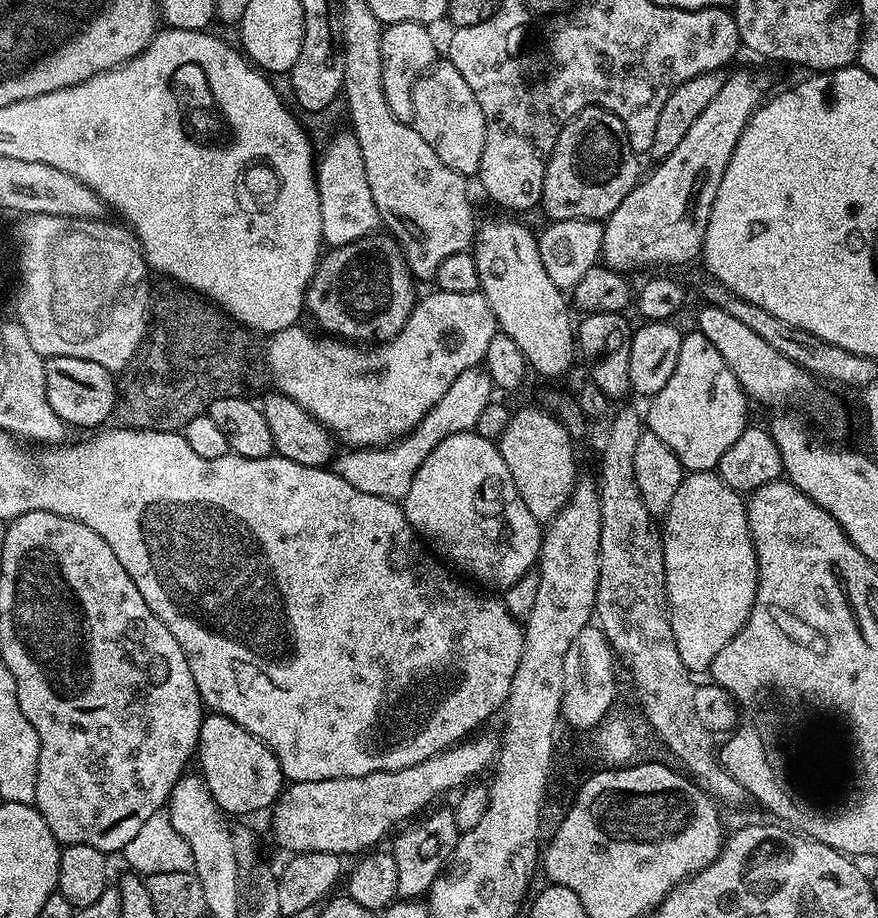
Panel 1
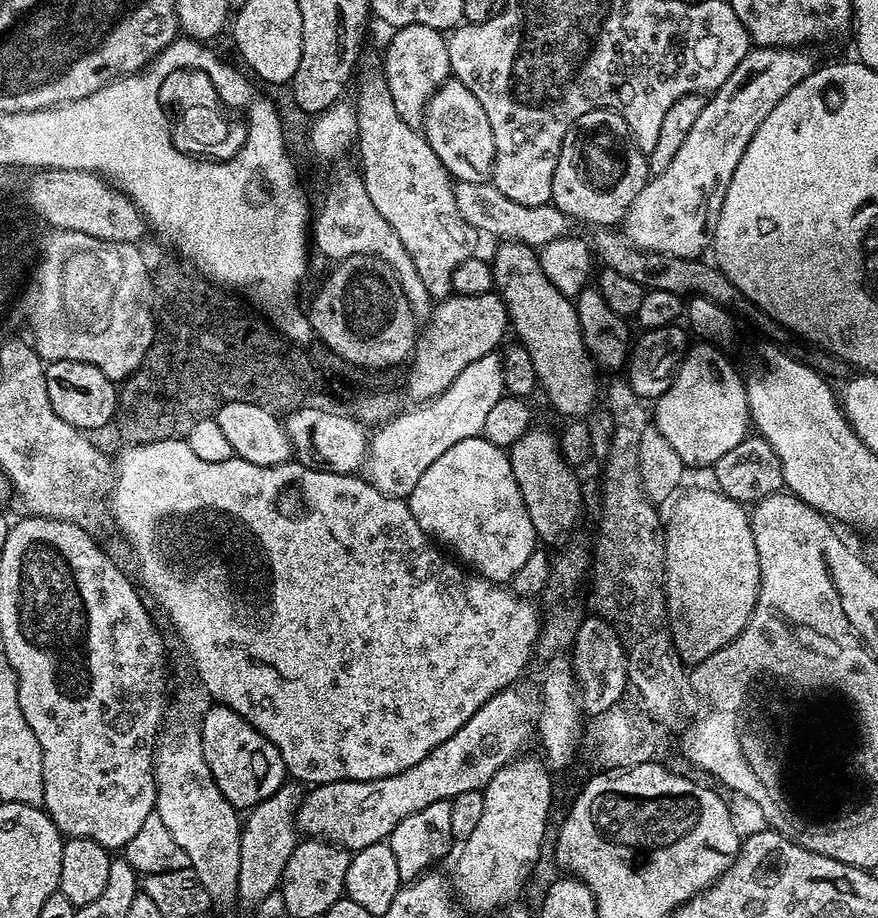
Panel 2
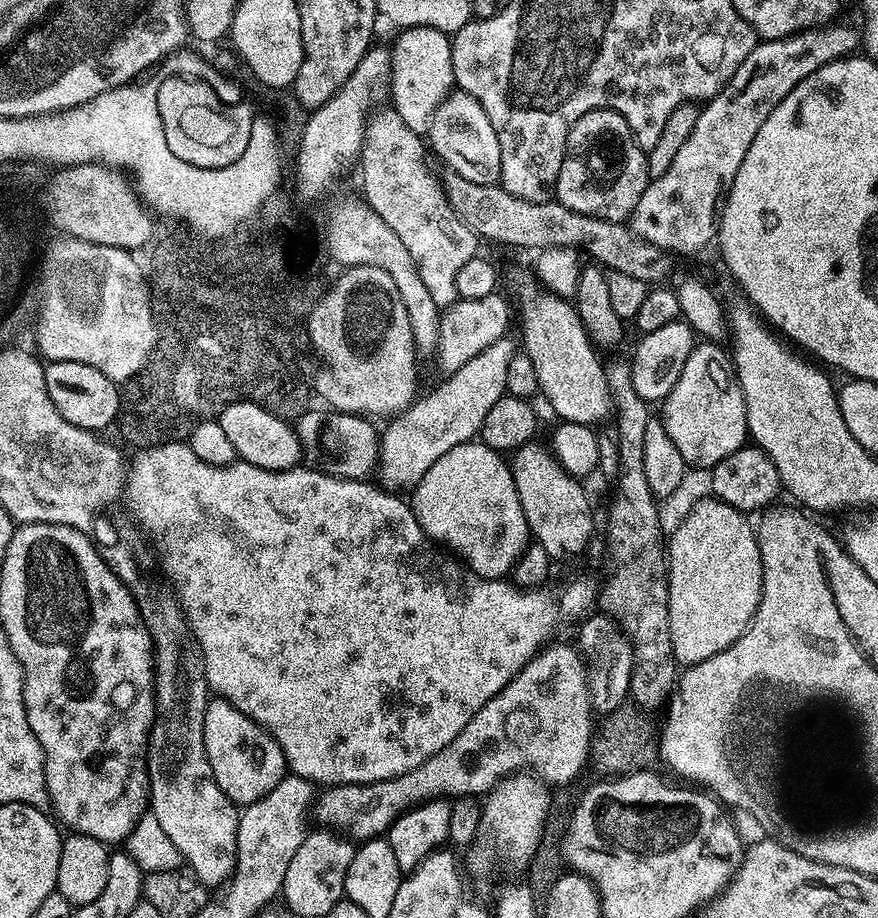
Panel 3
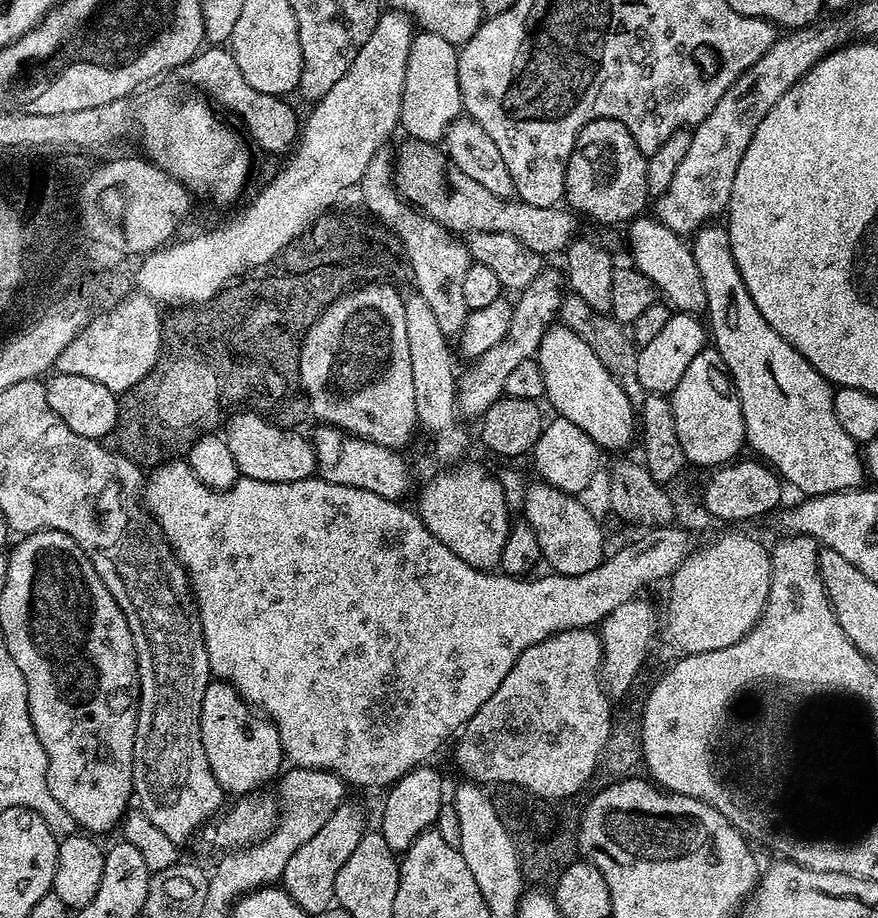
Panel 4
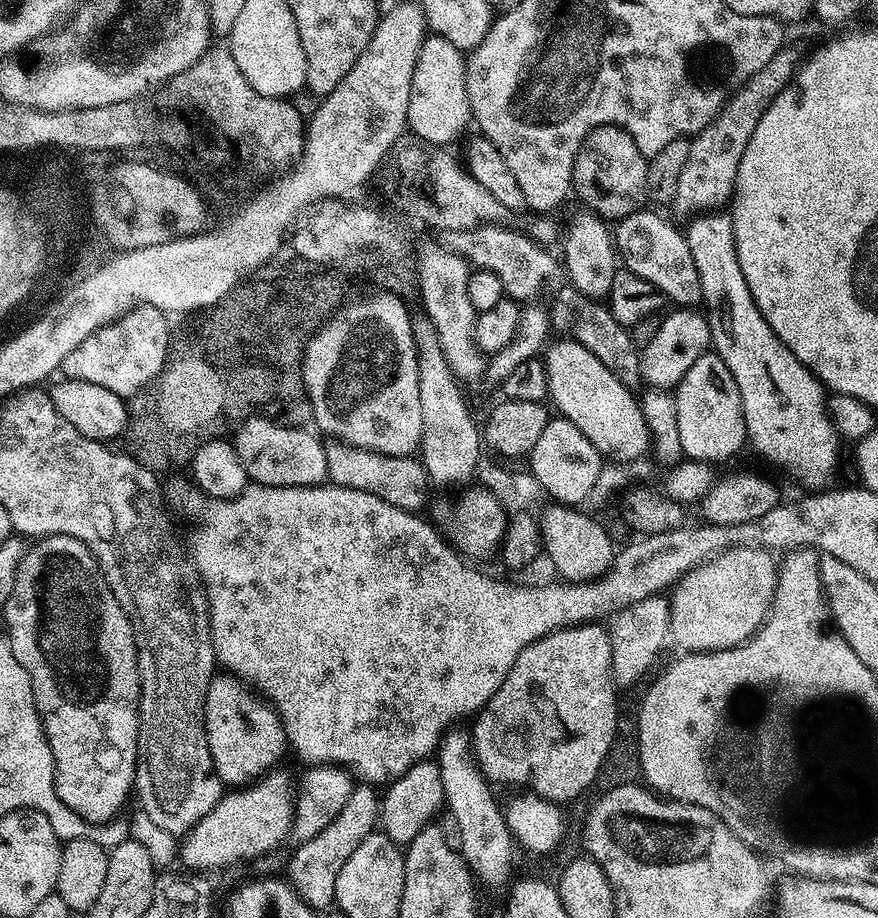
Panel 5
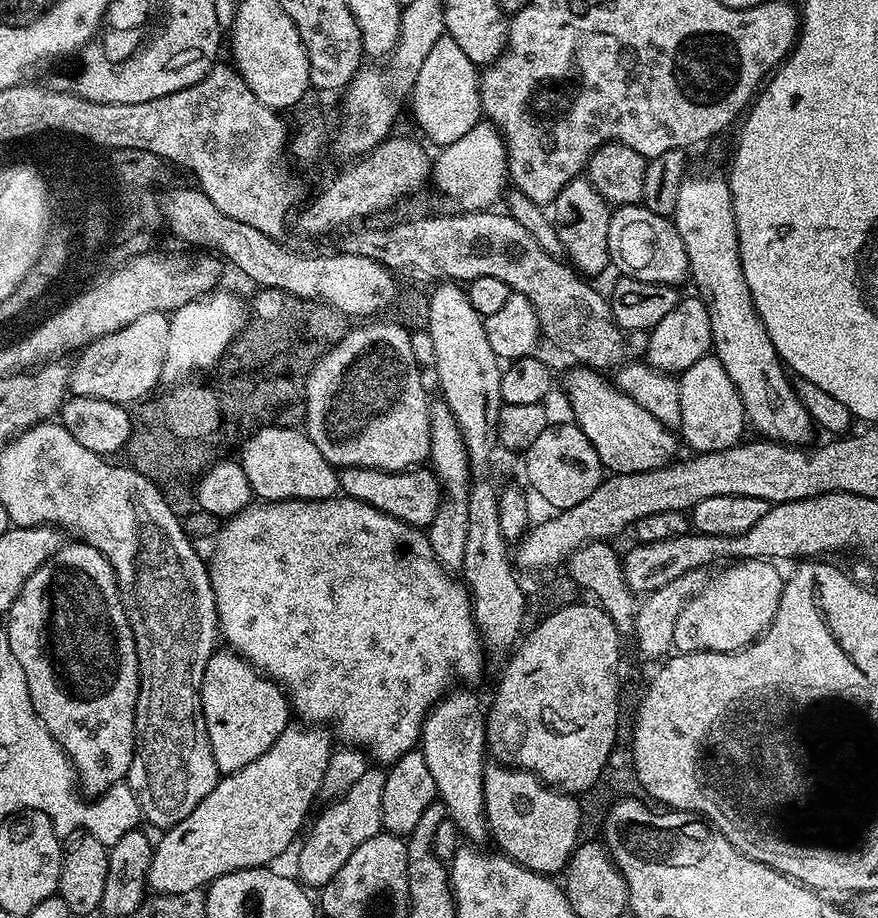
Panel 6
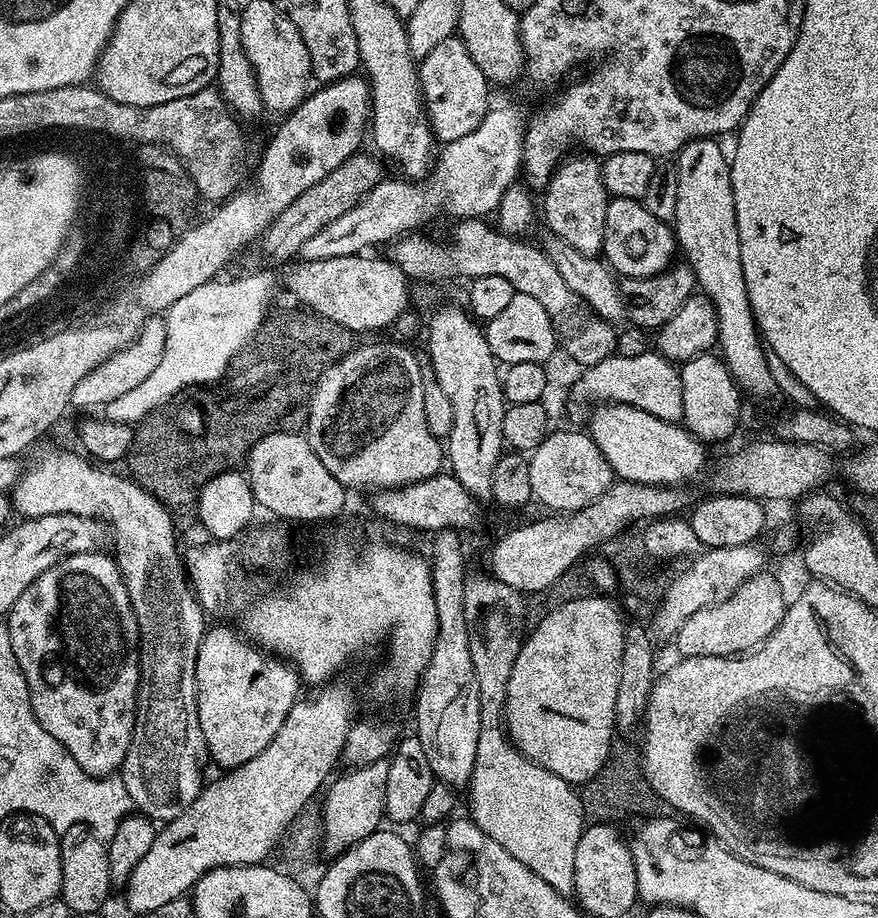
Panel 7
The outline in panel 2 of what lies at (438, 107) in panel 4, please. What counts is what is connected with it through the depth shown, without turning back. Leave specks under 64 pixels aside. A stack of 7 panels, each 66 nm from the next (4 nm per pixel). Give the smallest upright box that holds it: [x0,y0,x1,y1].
[382,24,452,129]

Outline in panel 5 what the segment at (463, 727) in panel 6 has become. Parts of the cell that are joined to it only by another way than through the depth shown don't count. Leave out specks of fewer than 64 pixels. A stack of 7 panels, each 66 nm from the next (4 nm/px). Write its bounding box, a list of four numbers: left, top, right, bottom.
[434,728,512,882]

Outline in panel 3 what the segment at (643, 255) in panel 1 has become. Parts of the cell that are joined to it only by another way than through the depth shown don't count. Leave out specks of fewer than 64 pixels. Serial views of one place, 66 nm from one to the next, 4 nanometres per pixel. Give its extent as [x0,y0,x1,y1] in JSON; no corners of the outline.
[630,22,862,256]

